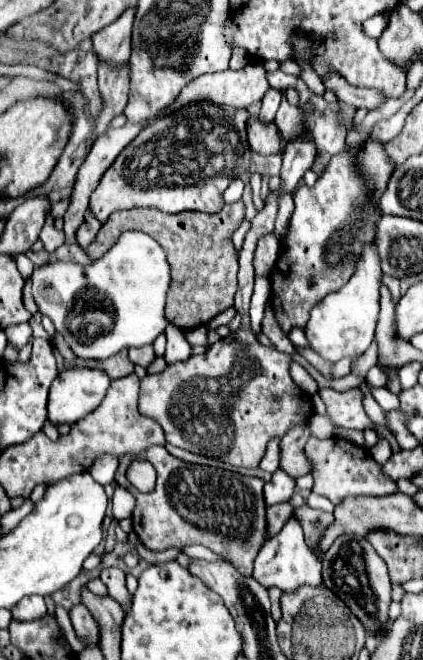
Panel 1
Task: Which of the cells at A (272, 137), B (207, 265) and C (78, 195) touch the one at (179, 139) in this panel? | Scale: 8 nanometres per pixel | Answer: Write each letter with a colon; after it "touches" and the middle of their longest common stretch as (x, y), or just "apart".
A: touches (246, 135)
B: touches (163, 210)
C: touches (112, 162)

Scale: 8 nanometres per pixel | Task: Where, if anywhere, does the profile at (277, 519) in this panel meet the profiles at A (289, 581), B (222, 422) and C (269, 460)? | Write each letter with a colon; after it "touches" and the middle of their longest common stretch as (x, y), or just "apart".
A: touches (280, 530)
B: apart
C: apart

